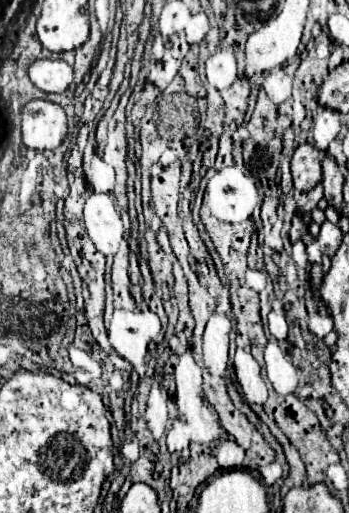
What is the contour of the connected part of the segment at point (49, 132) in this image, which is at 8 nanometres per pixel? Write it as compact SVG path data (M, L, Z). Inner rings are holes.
M32 99L22 109L22 141L28 149L56 149L66 137L66 113L58 103Z

